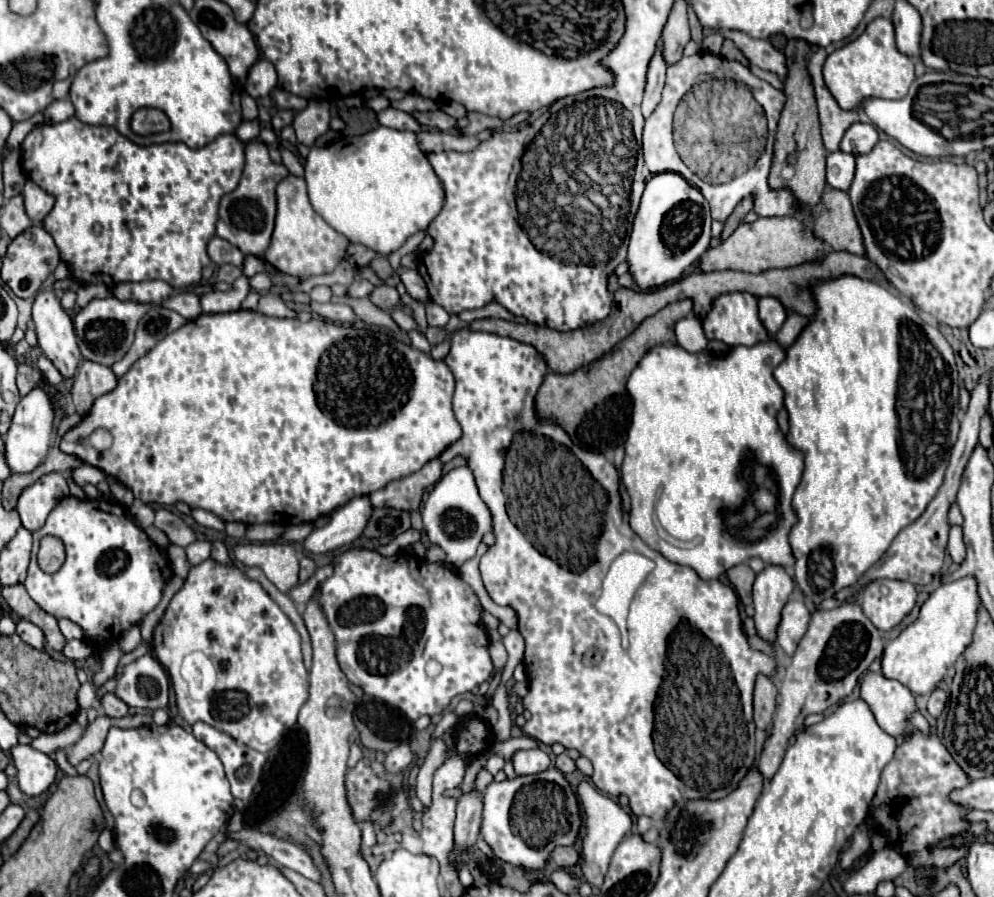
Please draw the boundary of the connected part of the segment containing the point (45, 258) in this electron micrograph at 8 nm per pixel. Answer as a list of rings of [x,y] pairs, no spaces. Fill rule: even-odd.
[[[31,226],[31,230],[25,230],[9,244],[7,254],[3,256],[1,278],[15,292],[15,296],[27,300],[37,294],[37,290],[47,280],[47,276],[55,270],[57,264],[59,264],[59,250],[57,250],[53,238],[45,232],[43,226]]]

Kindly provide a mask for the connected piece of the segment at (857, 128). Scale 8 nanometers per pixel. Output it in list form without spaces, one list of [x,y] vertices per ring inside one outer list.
[[[853,124],[843,140],[841,140],[841,150],[847,152],[847,154],[853,154],[853,156],[859,156],[859,154],[867,154],[875,144],[877,144],[877,130],[875,126],[869,126],[869,124]]]

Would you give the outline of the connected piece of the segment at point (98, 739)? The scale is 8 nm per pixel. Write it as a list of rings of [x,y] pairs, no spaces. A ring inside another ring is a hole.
[[[97,716],[93,724],[89,724],[85,728],[85,734],[79,742],[73,744],[73,748],[69,750],[69,762],[75,766],[81,760],[95,756],[97,752],[101,752],[105,736],[109,732],[111,726],[119,726],[119,728],[135,728],[139,726],[139,720],[135,720],[133,716],[125,716],[125,718],[111,718],[111,716]]]

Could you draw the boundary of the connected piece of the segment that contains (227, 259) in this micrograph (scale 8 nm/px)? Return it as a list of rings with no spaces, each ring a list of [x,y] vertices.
[[[217,236],[209,240],[207,254],[209,254],[211,262],[215,262],[215,264],[235,264],[235,266],[243,266],[245,259],[245,256],[241,254],[239,248],[231,246],[227,240],[217,238]]]

